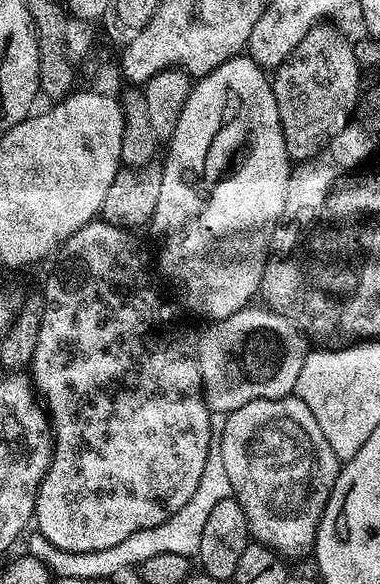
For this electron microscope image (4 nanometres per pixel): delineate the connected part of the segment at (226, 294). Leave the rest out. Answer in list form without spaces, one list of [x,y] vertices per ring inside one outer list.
[[[236,57],[225,61],[217,69],[202,76],[191,88],[189,101],[185,101],[185,109],[181,109],[181,121],[177,121],[177,129],[169,137],[169,143],[171,143],[171,148],[167,151],[167,160],[162,160],[161,163],[163,169],[161,194],[157,200],[157,209],[149,224],[149,231],[155,234],[155,239],[159,242],[159,267],[163,270],[164,277],[183,294],[184,304],[182,303],[182,306],[188,312],[191,310],[193,314],[207,319],[203,321],[233,317],[233,313],[237,313],[254,300],[251,299],[254,295],[256,298],[260,294],[259,286],[263,280],[263,270],[267,264],[276,226],[283,218],[285,193],[289,189],[289,177],[293,170],[292,160],[287,157],[283,126],[277,113],[277,101],[271,88],[268,72],[257,66],[250,57]]]

